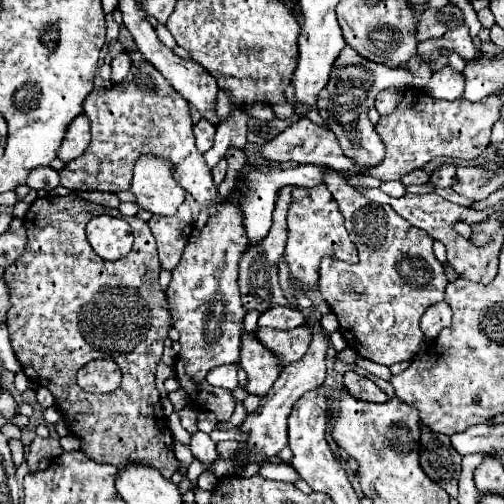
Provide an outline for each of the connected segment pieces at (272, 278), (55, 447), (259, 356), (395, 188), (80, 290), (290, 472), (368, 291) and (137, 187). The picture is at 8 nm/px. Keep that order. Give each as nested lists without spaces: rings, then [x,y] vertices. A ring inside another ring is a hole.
[[[283,187],[279,191],[279,199],[273,211],[273,227],[269,231],[269,235],[263,239],[263,243],[259,245],[249,245],[241,263],[239,263],[239,289],[241,289],[241,303],[245,307],[245,311],[257,311],[259,315],[265,313],[271,307],[277,305],[285,305],[289,307],[291,303],[285,299],[279,281],[277,281],[277,265],[283,257],[285,251],[285,243],[287,243],[287,209],[289,209],[289,201],[291,201],[291,187]]]
[[[35,437],[35,441],[29,447],[29,455],[27,455],[29,473],[37,471],[41,459],[53,459],[53,457],[59,457],[61,453],[63,453],[63,449],[61,449],[57,439],[53,439],[53,437],[47,437],[47,439]]]
[[[243,333],[239,363],[249,377],[245,391],[257,397],[265,397],[265,393],[269,393],[281,373],[279,359],[269,349],[265,349],[251,333]]]
[[[389,181],[389,183],[383,183],[381,189],[383,189],[389,197],[403,197],[403,195],[407,195],[407,189],[405,189],[405,185],[403,185],[401,181]]]
[[[79,195],[39,197],[25,213],[25,251],[13,265],[5,269],[3,275],[11,291],[11,309],[7,313],[11,347],[23,367],[23,373],[37,385],[47,387],[53,393],[55,405],[61,409],[73,435],[81,439],[83,451],[89,459],[115,467],[123,467],[127,461],[143,461],[159,469],[169,479],[177,471],[179,461],[173,455],[173,435],[167,427],[167,419],[159,403],[155,372],[157,361],[163,353],[163,341],[173,327],[173,319],[169,317],[165,291],[159,285],[161,265],[157,257],[155,237],[143,219],[139,219],[137,215],[127,217],[127,223],[131,225],[135,235],[133,249],[119,261],[105,261],[93,251],[85,235],[85,225],[97,215],[123,217],[119,209],[85,201]],[[105,357],[117,363],[121,371],[121,385],[107,395],[83,391],[75,383],[79,367],[93,359]]]
[[[265,463],[258,473],[265,479],[287,481],[287,483],[295,483],[295,479],[299,477],[299,473],[287,463]]]
[[[325,169],[325,187],[333,193],[345,217],[351,241],[359,249],[359,263],[349,265],[323,257],[319,291],[339,319],[347,345],[365,359],[381,365],[411,361],[423,341],[419,319],[425,309],[443,299],[447,277],[433,255],[433,239],[397,215],[389,205],[377,205],[357,193],[341,173]]]
[[[143,155],[135,163],[131,191],[137,195],[137,205],[157,213],[173,215],[185,201],[185,191],[173,177],[173,163],[161,157]]]

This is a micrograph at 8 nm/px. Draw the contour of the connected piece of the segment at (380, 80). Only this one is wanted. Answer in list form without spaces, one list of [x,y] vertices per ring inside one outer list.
[[[345,47],[333,65],[331,79],[327,85],[327,91],[331,93],[327,123],[329,123],[329,129],[335,133],[345,157],[349,157],[355,165],[359,165],[357,175],[365,175],[365,169],[379,165],[385,157],[385,145],[375,133],[373,123],[367,117],[367,111],[369,107],[373,107],[375,95],[381,89],[389,89],[389,87],[399,87],[399,89],[413,87],[413,75],[405,67],[389,69],[385,65],[369,63],[367,59],[359,57],[351,47]]]

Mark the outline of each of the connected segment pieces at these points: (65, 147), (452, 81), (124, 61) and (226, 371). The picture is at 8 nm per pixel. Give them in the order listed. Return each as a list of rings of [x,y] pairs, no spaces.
[[[81,115],[81,117],[77,117],[77,121],[73,121],[73,125],[69,125],[69,133],[65,133],[65,141],[61,141],[61,149],[57,151],[57,157],[63,163],[73,161],[87,149],[89,139],[91,139],[89,119],[85,115]]]
[[[449,65],[435,71],[431,75],[431,81],[425,87],[425,93],[433,99],[445,99],[445,101],[455,101],[463,95],[465,89],[465,77],[463,73],[451,69]]]
[[[127,51],[117,53],[113,57],[113,61],[111,61],[111,67],[113,67],[113,85],[117,85],[117,83],[121,83],[125,79],[125,75],[131,69],[131,57],[129,57],[129,53]]]
[[[223,365],[223,367],[215,367],[207,373],[207,383],[215,385],[215,387],[223,387],[233,391],[235,387],[239,387],[237,381],[237,365]]]

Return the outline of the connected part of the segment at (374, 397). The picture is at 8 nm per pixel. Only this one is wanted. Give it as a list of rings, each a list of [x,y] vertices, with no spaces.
[[[353,371],[345,373],[345,389],[361,401],[371,401],[371,403],[385,403],[389,397],[367,377],[361,377]]]

